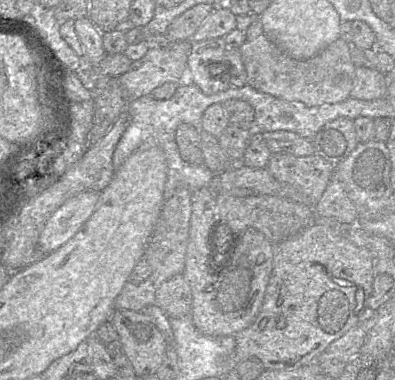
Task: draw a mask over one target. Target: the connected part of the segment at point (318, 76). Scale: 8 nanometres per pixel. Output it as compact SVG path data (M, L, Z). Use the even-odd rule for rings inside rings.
M259 18L245 33L245 41L239 50L247 73L247 84L256 90L285 101L302 102L308 107L335 104L351 97L357 67L351 60L348 42L342 38L312 58L297 60L267 38Z

